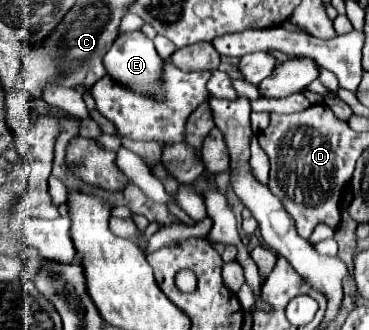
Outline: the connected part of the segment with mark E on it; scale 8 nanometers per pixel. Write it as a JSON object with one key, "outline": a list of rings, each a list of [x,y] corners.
{"outline":[[[141,30],[133,34],[117,36],[111,50],[105,54],[103,64],[107,68],[107,74],[115,78],[115,82],[121,82],[123,86],[127,86],[129,90],[135,90],[137,94],[145,92],[149,98],[163,98],[163,90],[159,90],[159,82],[163,82],[161,76],[163,76],[165,60],[159,58],[153,42]]]}

